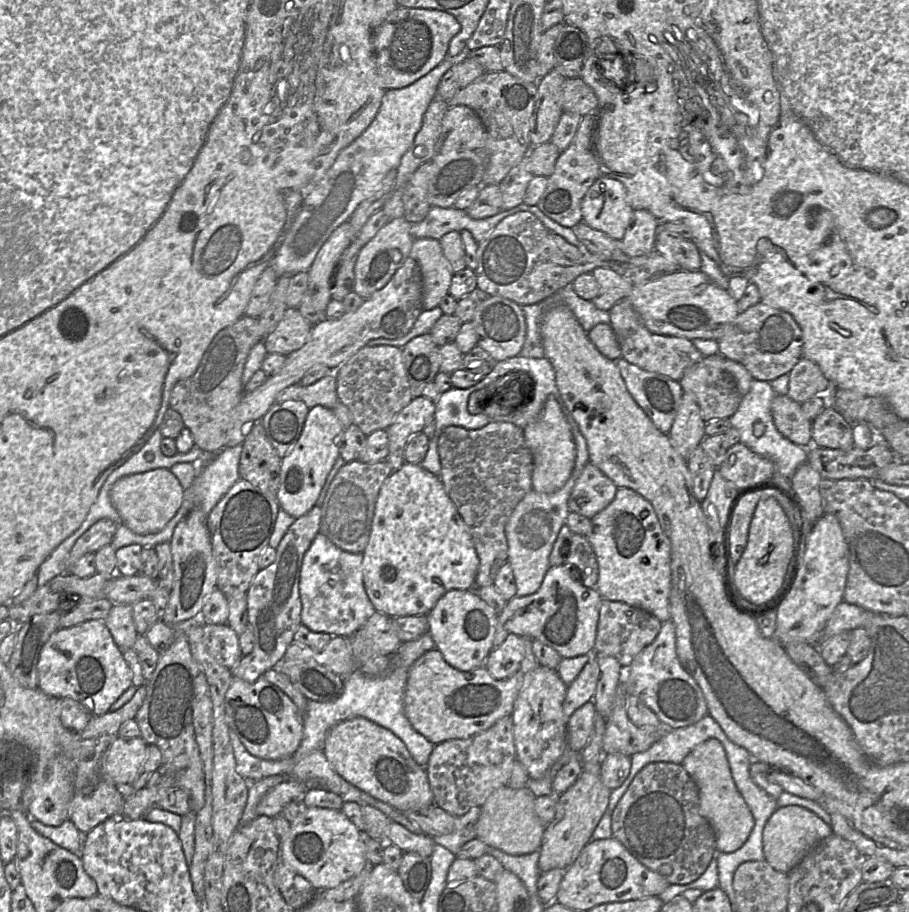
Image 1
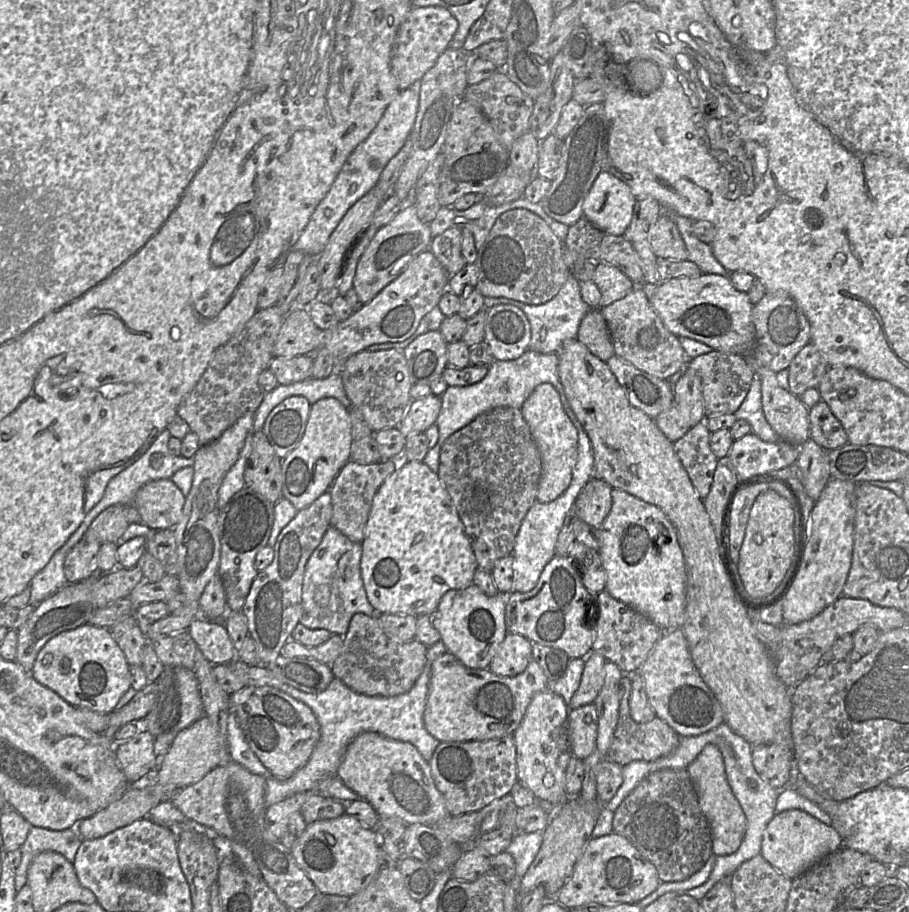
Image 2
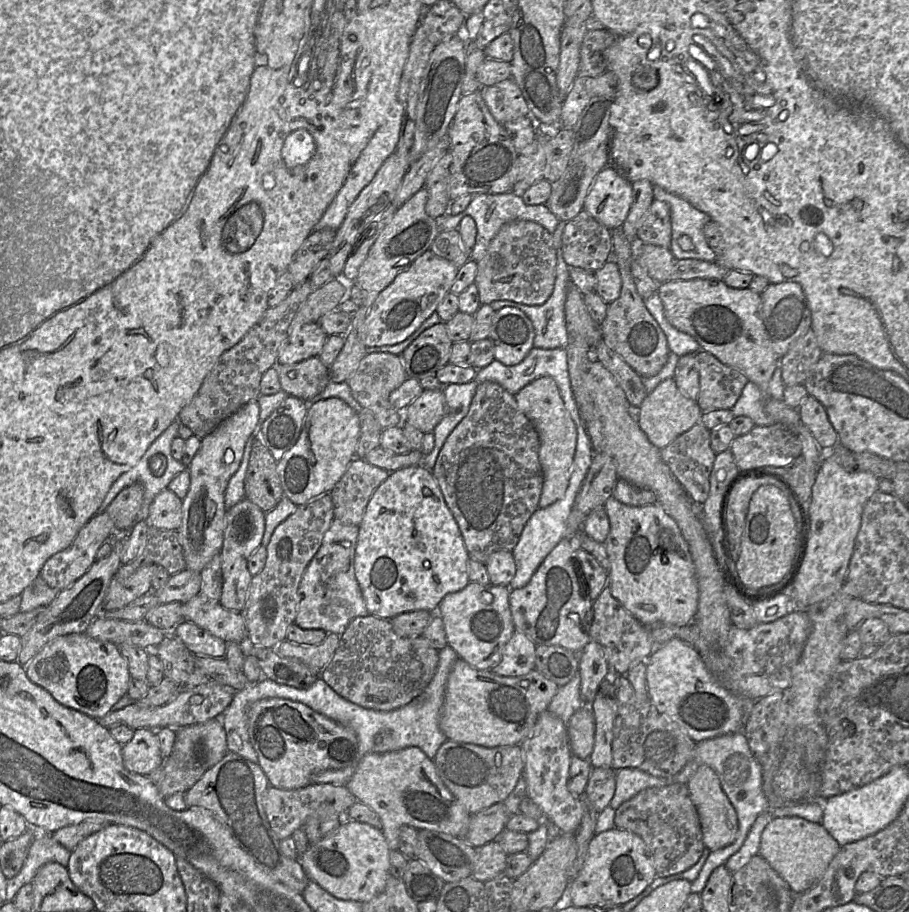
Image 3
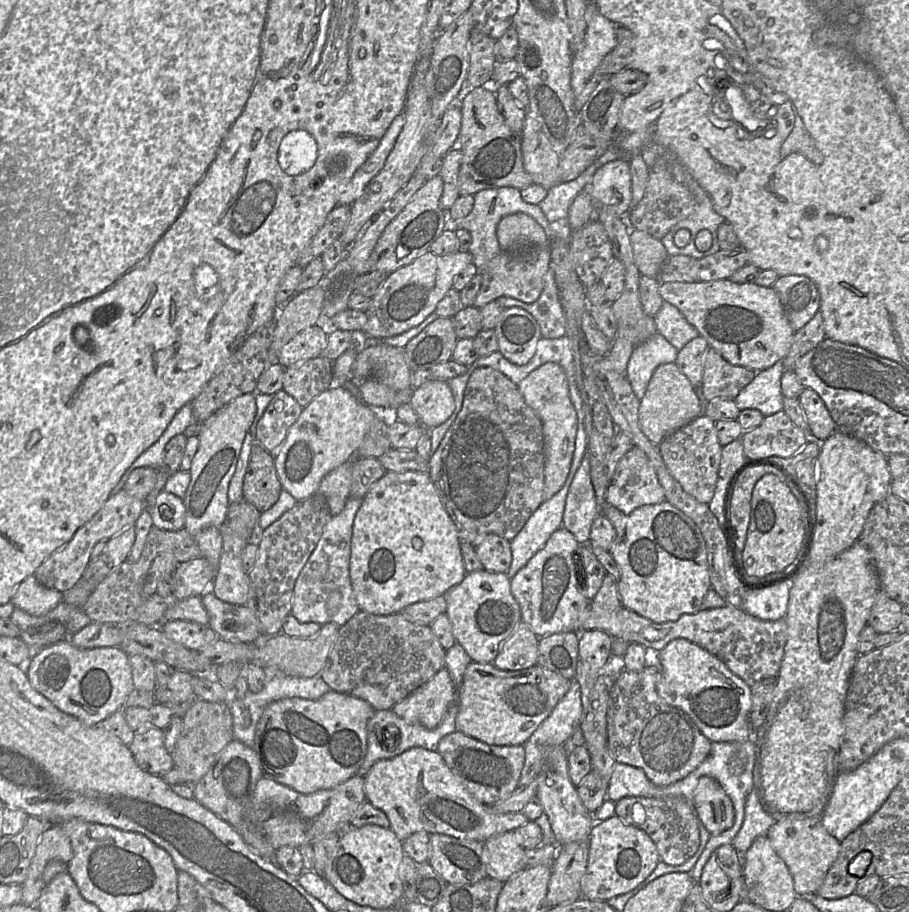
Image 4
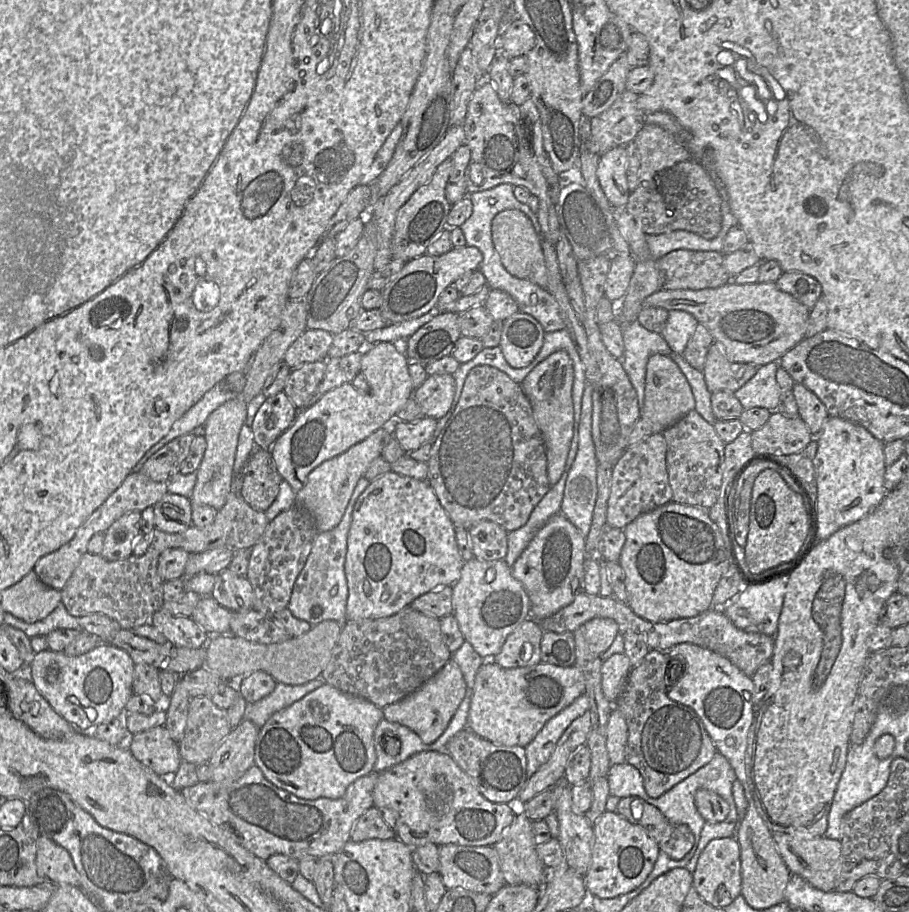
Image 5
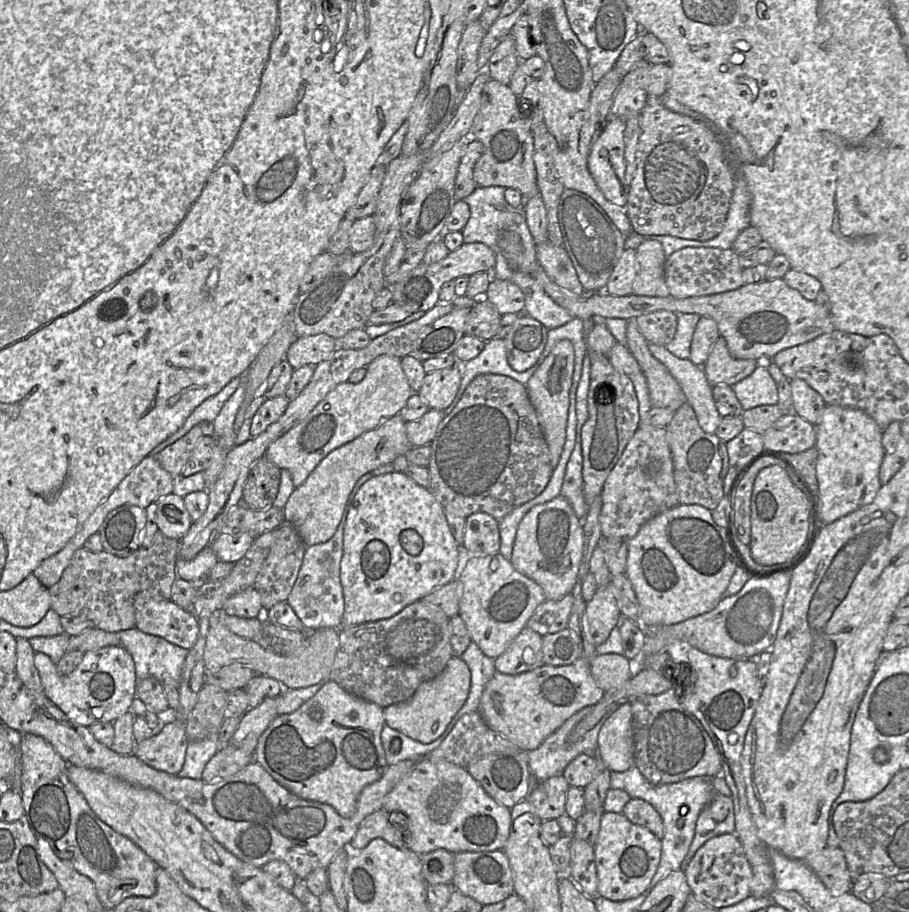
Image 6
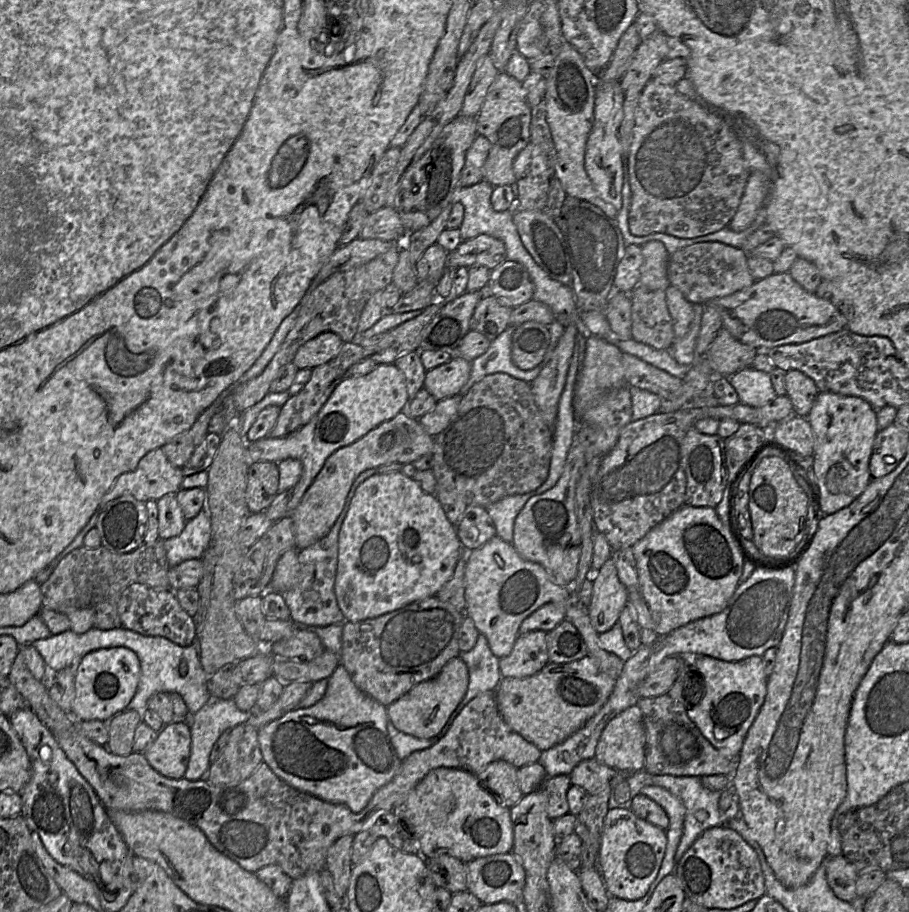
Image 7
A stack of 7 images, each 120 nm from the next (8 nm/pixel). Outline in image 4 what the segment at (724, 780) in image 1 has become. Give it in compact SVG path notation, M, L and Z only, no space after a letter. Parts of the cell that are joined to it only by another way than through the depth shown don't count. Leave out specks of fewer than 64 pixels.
M702 776L693 792L693 807L700 823L710 835L718 835L734 823L734 808L729 796L713 778Z

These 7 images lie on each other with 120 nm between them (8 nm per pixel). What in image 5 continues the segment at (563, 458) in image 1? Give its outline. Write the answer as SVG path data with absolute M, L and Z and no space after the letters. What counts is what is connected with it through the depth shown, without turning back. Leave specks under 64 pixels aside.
M559 350L542 360L520 384L543 435L547 458L547 476L550 486L555 485L564 472L573 437L573 379L572 361L565 351Z

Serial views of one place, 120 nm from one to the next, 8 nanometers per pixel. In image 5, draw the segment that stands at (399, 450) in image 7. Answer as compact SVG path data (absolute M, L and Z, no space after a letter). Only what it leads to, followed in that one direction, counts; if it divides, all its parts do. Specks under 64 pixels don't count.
M391 425L382 427L342 454L324 461L309 473L306 484L296 493L295 505L311 514L319 532L329 531L341 522L358 481L364 477L370 464L382 457L383 447L390 435L393 435Z

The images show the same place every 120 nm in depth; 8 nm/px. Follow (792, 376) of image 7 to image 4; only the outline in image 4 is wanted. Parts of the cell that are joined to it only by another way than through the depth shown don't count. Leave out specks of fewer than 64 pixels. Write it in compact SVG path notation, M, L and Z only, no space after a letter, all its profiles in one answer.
M804 387L799 401L809 425L809 439L818 442L827 439L836 430L836 424L824 401L808 387Z

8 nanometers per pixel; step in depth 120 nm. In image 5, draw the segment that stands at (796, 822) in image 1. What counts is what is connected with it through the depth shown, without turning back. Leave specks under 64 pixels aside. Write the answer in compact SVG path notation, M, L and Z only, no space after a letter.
M773 833L780 856L791 874L805 879L813 887L824 892L835 889L835 882L841 868L841 842L823 836Z

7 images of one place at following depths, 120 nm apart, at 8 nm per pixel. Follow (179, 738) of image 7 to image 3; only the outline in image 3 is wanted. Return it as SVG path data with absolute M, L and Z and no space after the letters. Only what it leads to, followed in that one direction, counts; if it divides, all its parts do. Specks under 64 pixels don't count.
M135 729L132 739L122 745L122 758L128 770L141 775L148 775L162 766L165 758L161 754L156 730Z

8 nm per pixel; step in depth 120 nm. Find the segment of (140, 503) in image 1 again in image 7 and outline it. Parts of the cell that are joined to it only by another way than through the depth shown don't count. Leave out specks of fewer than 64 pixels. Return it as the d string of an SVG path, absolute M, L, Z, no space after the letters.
M175 493L167 494L157 502L158 536L160 540L167 540L181 534L186 524L182 510Z

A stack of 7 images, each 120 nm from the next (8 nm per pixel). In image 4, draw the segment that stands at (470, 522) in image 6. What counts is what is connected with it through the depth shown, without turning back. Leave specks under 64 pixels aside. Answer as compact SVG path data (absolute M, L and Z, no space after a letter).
M487 534L475 544L475 551L487 571L508 572L512 561L510 541L496 534Z

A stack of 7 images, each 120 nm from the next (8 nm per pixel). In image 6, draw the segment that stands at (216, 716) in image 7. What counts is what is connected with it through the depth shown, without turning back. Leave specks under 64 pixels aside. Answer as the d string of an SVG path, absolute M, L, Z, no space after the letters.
M219 732L211 733L200 740L189 741L184 765L177 775L202 779L205 765L219 749Z

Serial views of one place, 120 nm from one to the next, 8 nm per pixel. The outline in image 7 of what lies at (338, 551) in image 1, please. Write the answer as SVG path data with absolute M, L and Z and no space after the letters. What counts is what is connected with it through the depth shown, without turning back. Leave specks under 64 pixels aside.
M376 468L367 469L359 474L347 495L345 505L329 533L316 543L299 550L300 575L296 585L284 593L290 610L290 619L303 627L319 627L346 621L335 595L334 585L338 564L338 539L341 526L347 515L351 500L358 486L370 476L377 474Z

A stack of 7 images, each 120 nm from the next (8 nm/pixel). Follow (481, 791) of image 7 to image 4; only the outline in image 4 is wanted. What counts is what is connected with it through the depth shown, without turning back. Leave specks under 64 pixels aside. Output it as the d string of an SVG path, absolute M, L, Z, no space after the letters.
M412 747L394 758L377 761L364 779L367 801L386 814L390 829L401 841L413 833L425 831L461 840L485 842L529 821L523 812L492 813L490 806L470 795L438 751Z

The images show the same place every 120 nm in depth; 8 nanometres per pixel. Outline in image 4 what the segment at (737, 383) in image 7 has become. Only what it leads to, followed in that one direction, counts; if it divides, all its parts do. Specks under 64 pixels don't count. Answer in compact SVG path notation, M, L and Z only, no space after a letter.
M780 360L771 367L758 371L735 398L736 406L740 410L757 409L765 417L782 411L784 396L781 391L781 377L785 370L785 365Z

